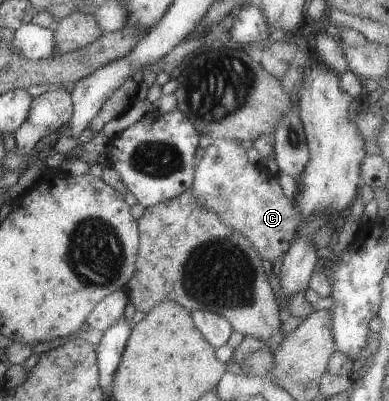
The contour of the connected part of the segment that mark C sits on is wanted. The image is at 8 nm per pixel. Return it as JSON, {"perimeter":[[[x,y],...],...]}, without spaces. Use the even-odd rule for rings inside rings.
{"perimeter":[[[216,138],[213,140],[213,143],[205,147],[201,159],[195,161],[195,170],[190,189],[193,193],[195,193],[193,197],[197,197],[197,201],[199,201],[205,209],[211,209],[212,211],[215,211],[219,217],[221,217],[221,223],[225,223],[227,227],[231,227],[231,229],[235,229],[235,231],[239,229],[239,231],[241,231],[241,233],[243,233],[245,237],[251,241],[251,245],[255,247],[255,251],[259,253],[259,257],[266,259],[269,262],[267,267],[277,269],[278,265],[281,264],[284,254],[288,251],[290,243],[294,239],[294,235],[296,234],[297,228],[301,225],[301,221],[299,219],[299,211],[293,207],[292,198],[287,198],[283,195],[276,175],[271,175],[261,164],[251,165],[251,163],[247,160],[246,150],[243,149],[240,142],[231,139]]]}

